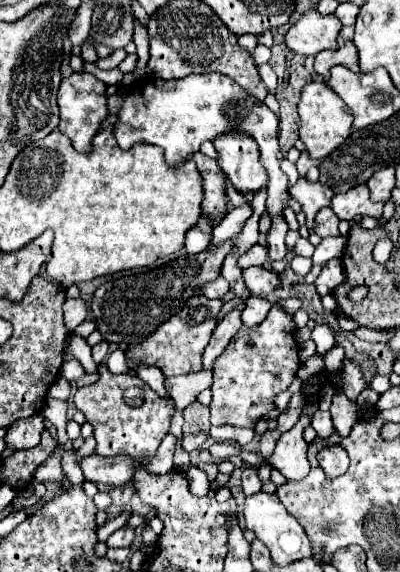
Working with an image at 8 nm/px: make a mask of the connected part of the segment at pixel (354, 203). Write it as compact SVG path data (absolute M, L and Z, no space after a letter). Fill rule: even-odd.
M356 185L346 193L338 193L332 199L332 211L346 221L352 221L358 215L370 215L370 217L380 217L382 215L382 207L378 201L370 199L368 193L368 185Z

